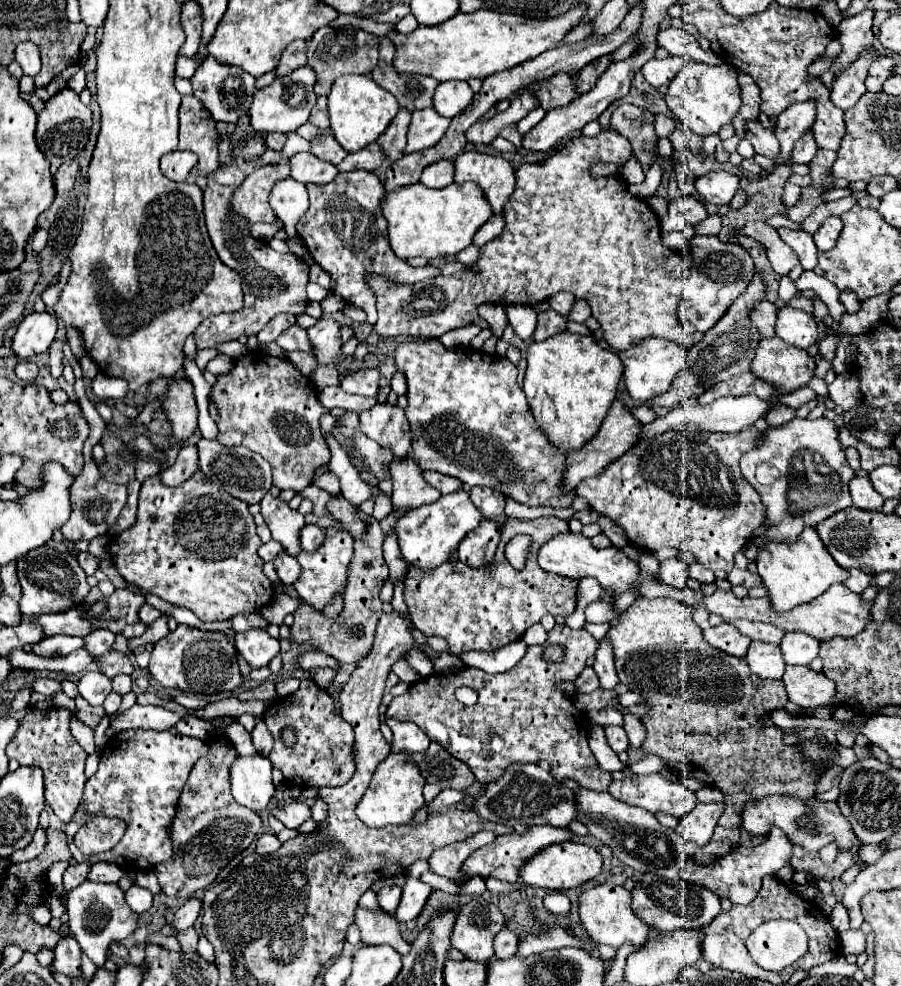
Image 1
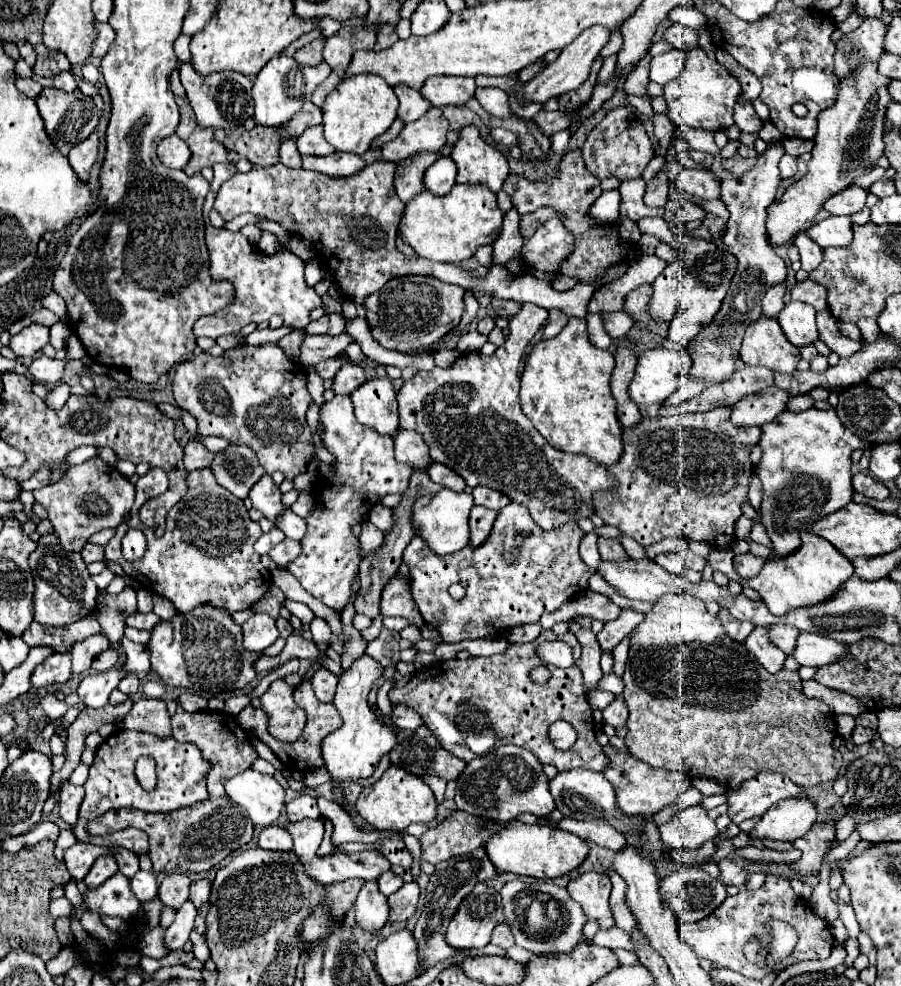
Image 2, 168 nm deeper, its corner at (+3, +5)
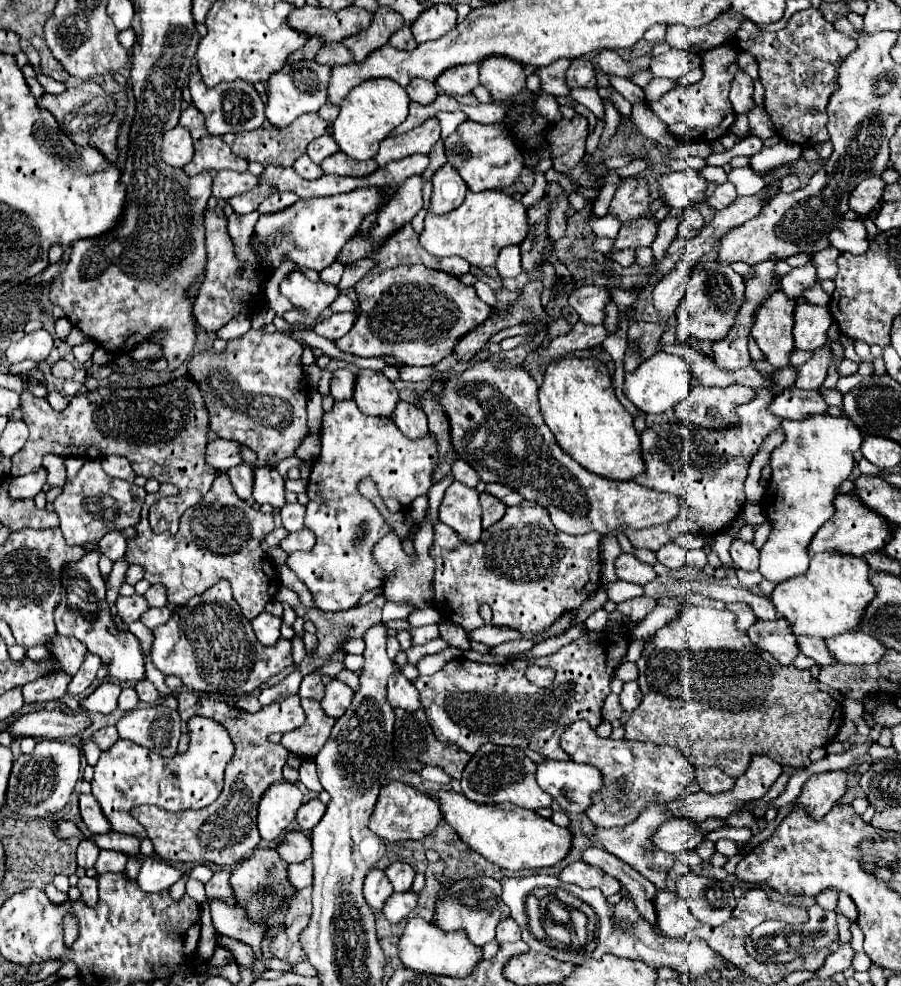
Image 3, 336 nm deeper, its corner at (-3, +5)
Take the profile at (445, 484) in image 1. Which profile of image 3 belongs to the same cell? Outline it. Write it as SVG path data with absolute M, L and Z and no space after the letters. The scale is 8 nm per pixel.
M456 460L452 464L452 476L454 476L454 480L458 480L470 488L474 488L478 484L478 474L474 474L474 468L462 460Z

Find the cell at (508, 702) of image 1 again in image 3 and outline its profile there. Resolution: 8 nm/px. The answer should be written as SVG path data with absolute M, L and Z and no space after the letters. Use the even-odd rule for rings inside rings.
M614 612L614 624L610 622L604 632L584 632L578 640L562 646L558 652L542 658L518 658L506 664L480 664L472 662L468 658L454 658L450 660L442 670L438 670L432 676L418 676L414 680L414 686L420 692L420 702L424 706L424 712L428 716L428 722L434 730L436 738L442 738L442 742L456 744L468 754L476 754L480 746L486 742L500 744L500 746L516 746L516 748L530 748L534 752L544 754L550 760L572 760L558 744L562 730L574 722L574 720L586 720L594 730L602 722L602 704L604 698L610 694L610 680L614 676L616 666L620 666L622 656L632 642L628 630L622 630L620 624L622 618L618 618L618 612ZM530 664L548 666L556 672L556 680L550 688L538 688L530 684L524 676L526 668Z

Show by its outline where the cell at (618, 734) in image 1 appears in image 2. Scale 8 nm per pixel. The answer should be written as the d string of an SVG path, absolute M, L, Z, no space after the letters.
M616 696L616 700L602 712L604 714L604 722L618 728L618 726L626 726L628 720L628 706L624 702L622 696Z

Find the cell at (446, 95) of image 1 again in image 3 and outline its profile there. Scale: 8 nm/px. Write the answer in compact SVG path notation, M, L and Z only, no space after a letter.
M454 66L454 70L446 70L438 76L436 84L450 96L468 96L480 84L478 66Z

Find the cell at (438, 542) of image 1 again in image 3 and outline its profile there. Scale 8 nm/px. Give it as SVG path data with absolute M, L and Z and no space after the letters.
M452 482L446 488L440 504L440 522L450 526L462 542L476 544L480 540L480 502L478 492L462 482Z

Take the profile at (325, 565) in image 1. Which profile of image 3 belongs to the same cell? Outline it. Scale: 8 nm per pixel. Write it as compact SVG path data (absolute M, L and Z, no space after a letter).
M354 400L334 402L332 410L324 414L320 440L322 440L322 452L320 452L318 460L314 462L314 466L312 466L310 480L308 480L308 492L306 492L308 498L310 498L310 502L306 506L306 528L314 532L316 544L306 554L290 554L288 560L286 560L286 566L290 570L294 570L294 574L308 586L308 590L314 596L314 604L316 604L318 610L338 612L338 610L346 610L346 608L356 606L358 598L364 592L376 590L384 582L384 574L372 562L370 552L372 552L372 546L384 534L390 532L390 528L386 526L386 522L384 522L382 514L378 512L378 508L358 492L360 480L364 480L368 476L374 476L378 494L382 496L388 510L390 512L406 512L410 502L416 496L426 494L428 488L432 486L430 474L436 466L438 454L436 454L436 444L434 444L430 434L426 438L410 440L398 430L398 426L392 422L392 418L366 416L358 410Z

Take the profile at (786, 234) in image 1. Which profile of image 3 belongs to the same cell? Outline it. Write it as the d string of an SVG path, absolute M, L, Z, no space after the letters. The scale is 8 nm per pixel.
M828 246L828 248L820 250L818 254L812 254L812 262L816 266L818 280L834 278L834 274L838 272L838 266L836 266L836 258L838 256L840 256L840 252L834 246Z

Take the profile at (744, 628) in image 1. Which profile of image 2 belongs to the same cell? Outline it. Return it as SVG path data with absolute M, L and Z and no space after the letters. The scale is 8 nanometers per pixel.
M774 624L774 626L770 626L770 638L772 638L772 642L780 650L784 650L786 654L792 654L792 650L796 646L798 634L800 634L800 630L796 626L792 626L792 624Z

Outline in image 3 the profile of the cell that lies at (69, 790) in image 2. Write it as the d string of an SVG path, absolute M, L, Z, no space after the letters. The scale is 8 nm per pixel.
M78 794L78 806L80 806L80 816L90 832L94 834L110 832L110 824L106 822L102 810L98 810L98 802L96 798L92 798L92 794Z

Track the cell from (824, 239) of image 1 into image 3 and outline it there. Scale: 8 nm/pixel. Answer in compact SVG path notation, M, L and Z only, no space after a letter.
M840 220L828 236L830 244L840 252L864 254L868 250L868 236L862 220Z

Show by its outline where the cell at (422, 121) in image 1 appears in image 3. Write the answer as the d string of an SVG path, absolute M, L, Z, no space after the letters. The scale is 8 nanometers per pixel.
M432 116L424 124L420 124L418 128L414 128L406 134L384 138L380 150L374 158L380 166L384 166L392 160L400 160L410 154L428 154L434 148L434 144L438 142L438 138L440 138L440 120L436 116Z

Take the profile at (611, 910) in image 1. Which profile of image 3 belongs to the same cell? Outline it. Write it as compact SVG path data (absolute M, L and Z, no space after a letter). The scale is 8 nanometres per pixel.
M574 862L572 866L564 868L558 876L562 882L570 882L582 888L600 888L602 894L612 896L616 892L620 892L620 882L616 878L610 878L608 874L602 874L602 870L598 870L596 866L590 866L586 862Z

